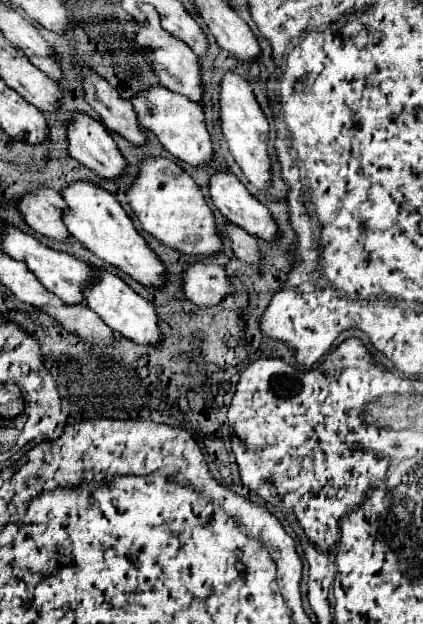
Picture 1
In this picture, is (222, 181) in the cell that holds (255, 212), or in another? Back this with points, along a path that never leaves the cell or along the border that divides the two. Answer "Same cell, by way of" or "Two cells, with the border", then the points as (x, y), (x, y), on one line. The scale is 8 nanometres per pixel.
Same cell, by way of (238, 195)

